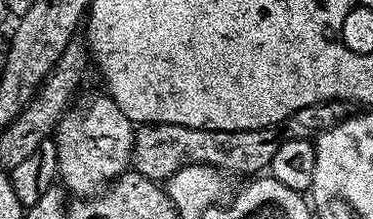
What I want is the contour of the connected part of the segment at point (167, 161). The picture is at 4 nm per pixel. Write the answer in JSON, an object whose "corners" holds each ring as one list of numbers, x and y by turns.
{"corners":[[321,101,312,103,312,107,300,107,300,111,292,111,292,115,288,115,288,119,280,123,248,131,216,131,183,125,146,123,134,134,134,150,130,156,132,169,159,183,164,183,173,173,189,165,211,165,230,175,258,175,269,170,272,155,276,155,276,150,281,145,292,143,292,139,316,139,324,131,339,125,346,116,348,109,343,102]]}

